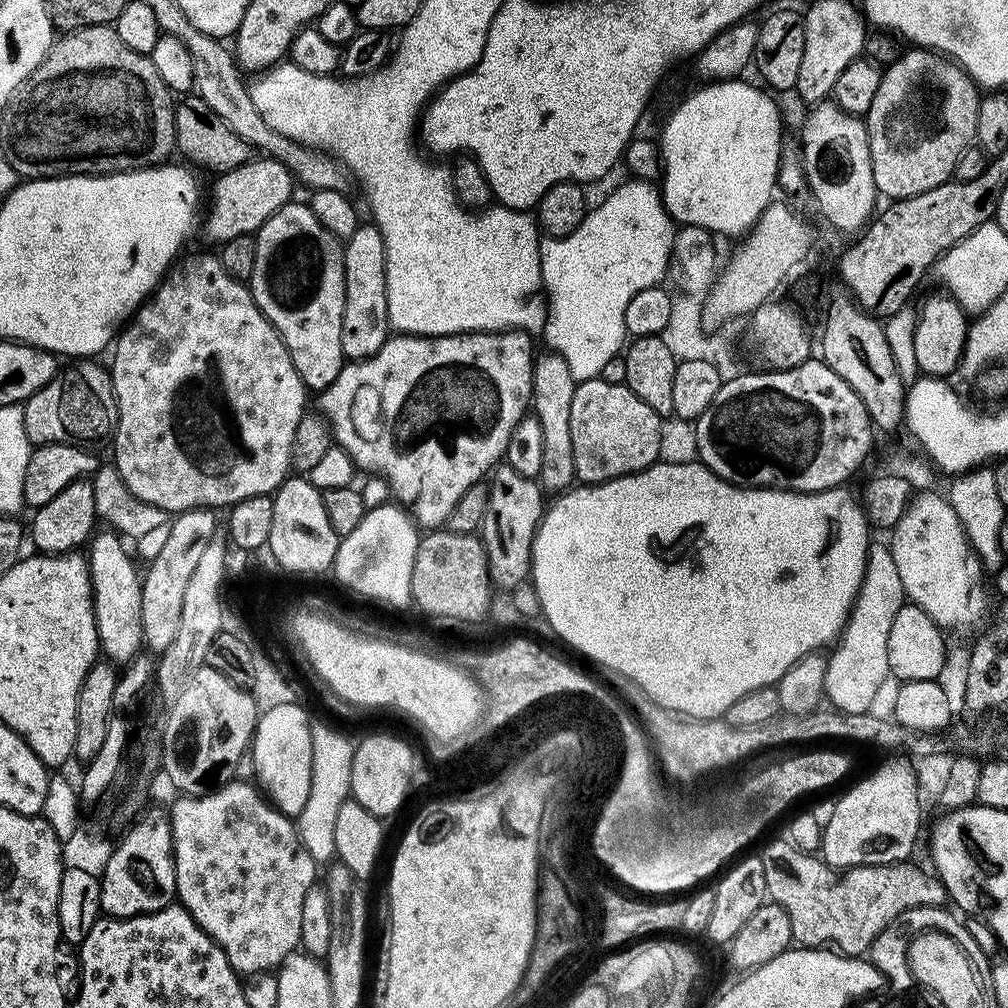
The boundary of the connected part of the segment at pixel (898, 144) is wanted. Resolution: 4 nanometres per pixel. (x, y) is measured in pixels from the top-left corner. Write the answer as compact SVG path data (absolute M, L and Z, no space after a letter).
M928 50L908 51L912 52L902 53L888 69L885 67L883 71L881 71L880 81L878 82L878 94L874 94L874 102L870 102L870 110L866 114L868 141L870 142L870 162L874 170L876 191L881 197L889 196L887 199L892 202L905 200L918 194L926 194L926 190L934 190L934 186L942 186L953 179L958 158L962 158L962 154L969 151L970 145L975 141L978 110L980 109L982 99L977 85L973 84L955 63L949 62L943 55L933 54Z

